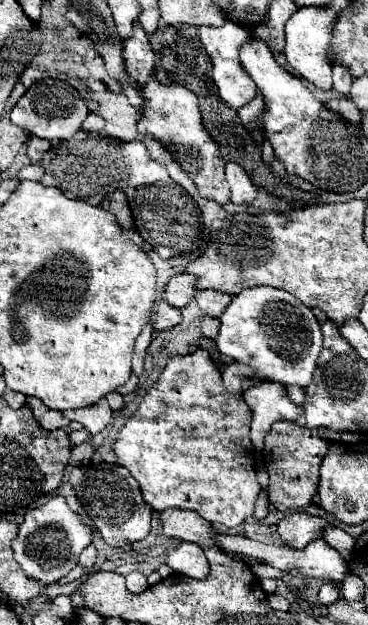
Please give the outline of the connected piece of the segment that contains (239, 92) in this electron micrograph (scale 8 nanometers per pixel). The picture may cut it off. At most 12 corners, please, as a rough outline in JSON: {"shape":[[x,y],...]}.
{"shape":[[199,27],[219,99],[241,109],[257,93],[239,63],[249,31]]}

